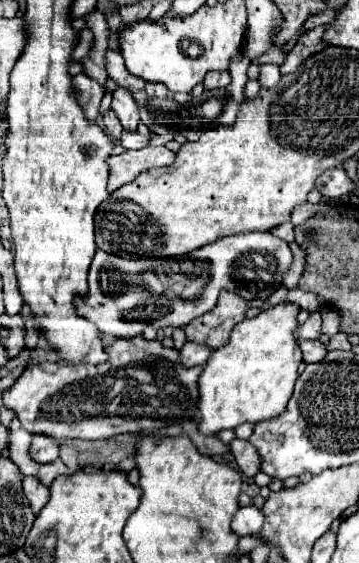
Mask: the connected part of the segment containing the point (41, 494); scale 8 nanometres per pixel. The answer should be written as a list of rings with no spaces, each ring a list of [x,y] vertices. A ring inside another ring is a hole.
[[[25,476],[23,478],[23,490],[25,490],[25,496],[29,498],[31,502],[31,508],[35,514],[41,512],[41,508],[47,504],[49,500],[49,488],[45,484],[41,484],[35,476]]]

